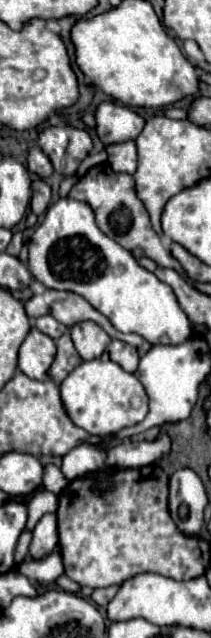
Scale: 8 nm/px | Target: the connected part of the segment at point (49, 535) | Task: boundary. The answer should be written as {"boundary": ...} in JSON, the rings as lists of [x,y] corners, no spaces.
{"boundary":[[[46,513],[36,529],[32,531],[32,543],[30,543],[30,557],[32,559],[44,559],[48,557],[58,545],[58,535],[56,535],[56,515]]]}

